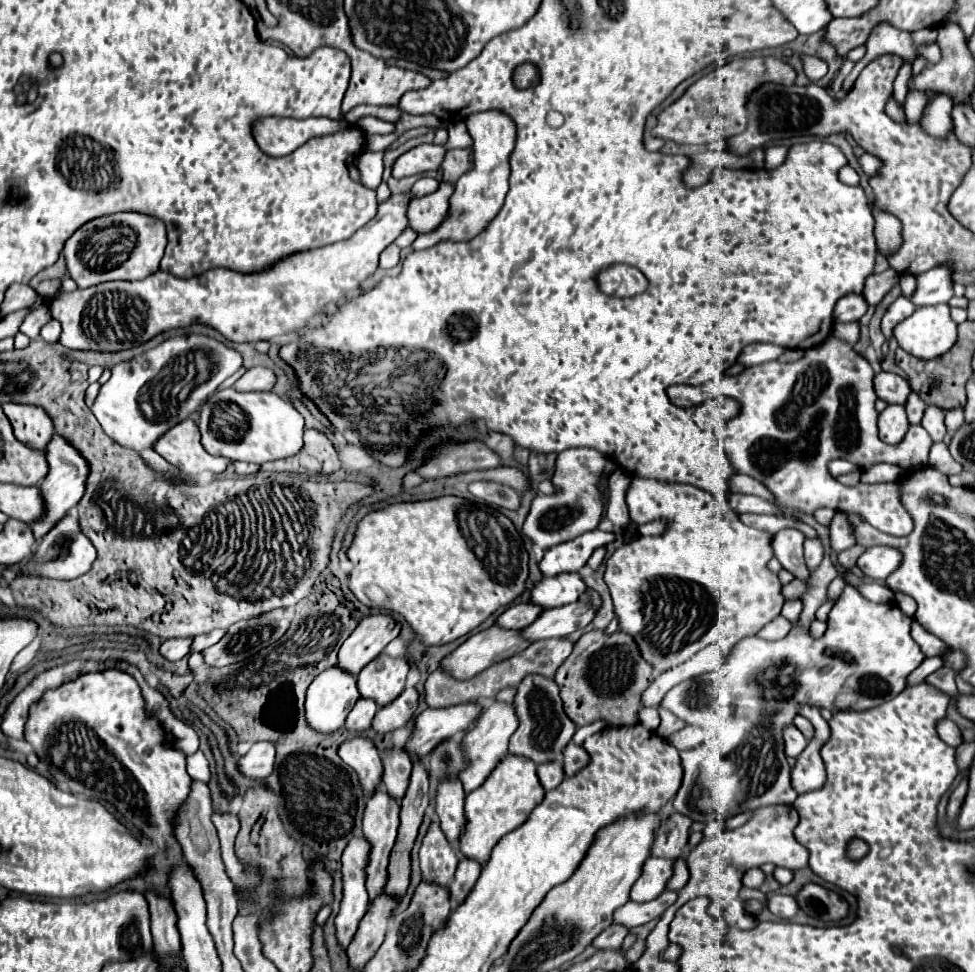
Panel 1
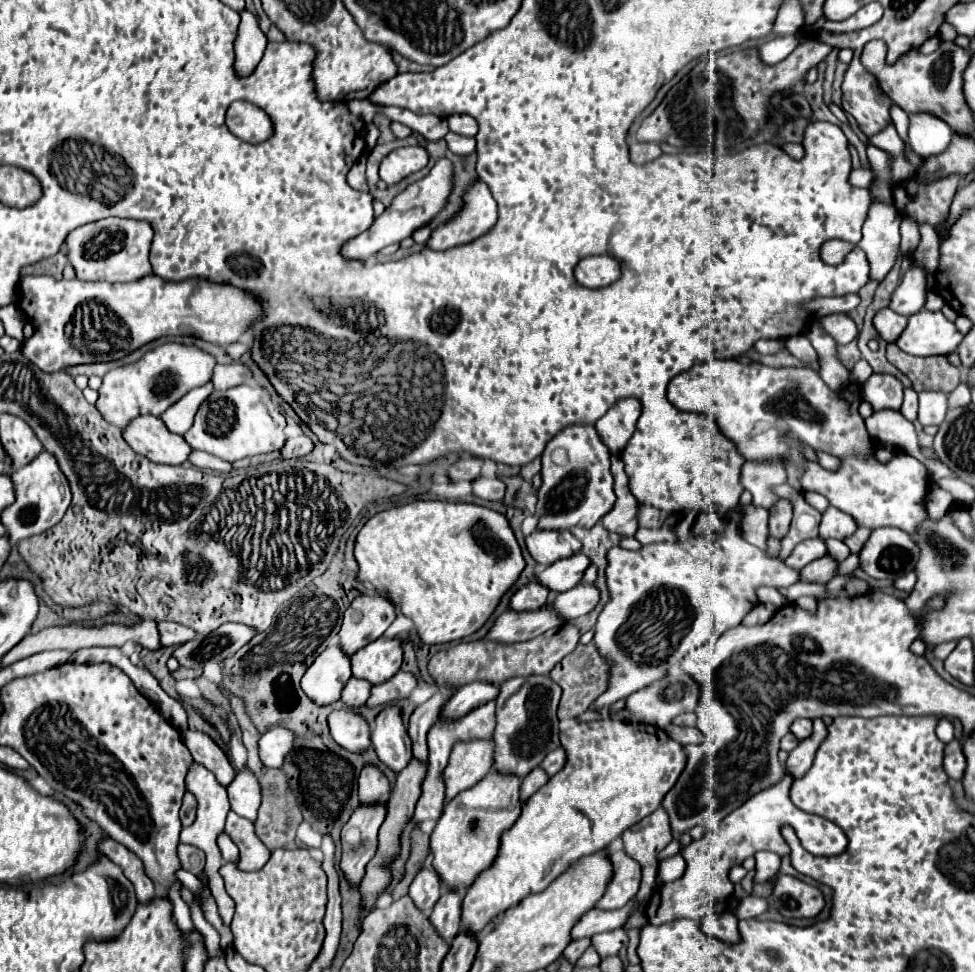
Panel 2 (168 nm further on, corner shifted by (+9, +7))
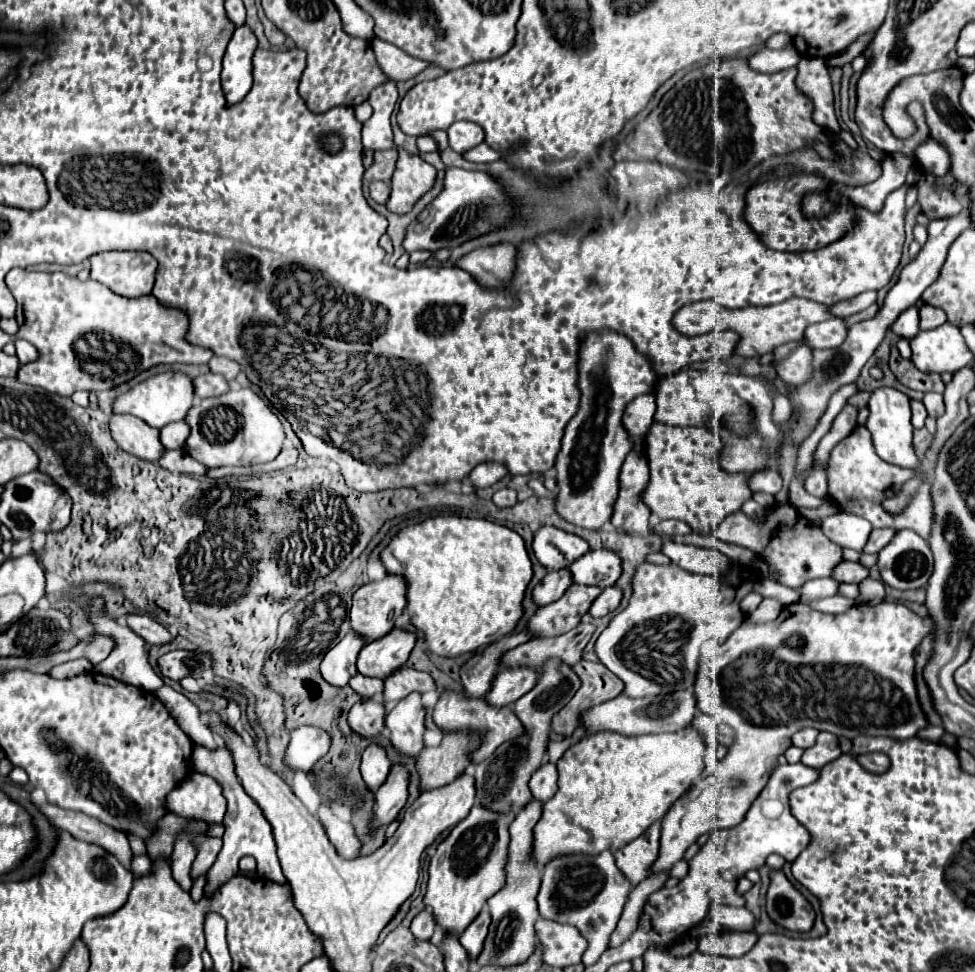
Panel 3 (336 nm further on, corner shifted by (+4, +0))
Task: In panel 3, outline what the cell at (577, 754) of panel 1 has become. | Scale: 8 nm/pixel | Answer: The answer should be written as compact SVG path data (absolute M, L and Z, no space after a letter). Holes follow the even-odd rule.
M544 763L530 779L528 787L532 791L532 797L540 803L546 803L548 799L552 799L552 795L556 793L556 781L558 781L558 771L554 763Z

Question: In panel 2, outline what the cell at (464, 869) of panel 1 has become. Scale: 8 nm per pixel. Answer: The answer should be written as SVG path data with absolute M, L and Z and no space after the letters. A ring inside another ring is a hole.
M443 888L443 896L437 900L429 920L437 928L439 936L451 940L459 932L459 916L461 916L461 900L463 896L455 892L455 888Z

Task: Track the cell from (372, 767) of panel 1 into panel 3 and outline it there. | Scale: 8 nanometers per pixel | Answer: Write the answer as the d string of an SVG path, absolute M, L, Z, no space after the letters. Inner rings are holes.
M376 699L356 703L348 715L350 727L362 737L378 735L384 729L384 719L386 719L386 707L382 701Z

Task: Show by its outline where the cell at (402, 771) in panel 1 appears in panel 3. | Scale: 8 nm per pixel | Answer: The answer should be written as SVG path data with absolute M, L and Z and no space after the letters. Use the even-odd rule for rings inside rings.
M410 693L388 713L386 725L392 731L390 741L398 751L406 755L418 755L422 751L422 733L426 729L424 717L426 709L420 693Z

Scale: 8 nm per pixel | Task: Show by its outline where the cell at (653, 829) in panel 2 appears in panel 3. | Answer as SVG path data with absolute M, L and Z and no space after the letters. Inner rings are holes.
M654 823L644 835L616 851L616 865L632 885L638 885L646 879L646 867L650 867L650 863L654 863L658 857L658 843L660 823Z

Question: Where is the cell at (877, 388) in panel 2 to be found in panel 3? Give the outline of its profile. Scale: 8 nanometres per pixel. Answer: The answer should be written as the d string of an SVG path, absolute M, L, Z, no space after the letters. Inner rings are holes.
M880 387L872 393L872 397L868 401L868 409L870 409L870 415L868 415L866 427L872 433L872 445L874 445L876 455L880 459L884 459L886 463L914 469L920 463L920 459L916 457L916 453L912 449L914 427L910 423L910 399L896 389Z

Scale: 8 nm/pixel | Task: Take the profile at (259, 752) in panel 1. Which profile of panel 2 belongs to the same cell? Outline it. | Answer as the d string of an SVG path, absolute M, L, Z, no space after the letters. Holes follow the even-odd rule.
M271 728L261 734L257 748L261 764L267 768L281 768L285 752L293 750L293 734L287 728Z

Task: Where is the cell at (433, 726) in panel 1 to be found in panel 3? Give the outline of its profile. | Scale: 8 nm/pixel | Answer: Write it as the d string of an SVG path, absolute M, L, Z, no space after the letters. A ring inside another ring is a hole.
M506 667L502 669L494 683L490 693L486 695L486 701L492 703L494 707L504 707L520 699L534 687L538 681L538 673L530 667Z

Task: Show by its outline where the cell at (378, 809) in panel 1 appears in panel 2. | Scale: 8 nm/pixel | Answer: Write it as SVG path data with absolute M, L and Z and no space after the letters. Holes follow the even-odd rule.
M365 766L359 776L359 802L363 806L387 804L389 794L391 786L387 778L375 766Z

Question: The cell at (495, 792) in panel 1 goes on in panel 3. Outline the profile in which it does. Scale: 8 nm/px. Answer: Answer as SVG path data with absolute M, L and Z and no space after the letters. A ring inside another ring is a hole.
M474 805L470 809L470 815L460 821L438 845L428 869L430 879L424 895L424 905L426 909L430 907L442 933L462 935L462 931L478 917L484 903L502 889L510 843L508 823L512 819L514 811L510 811L510 815L490 815L490 811L482 811L482 807Z

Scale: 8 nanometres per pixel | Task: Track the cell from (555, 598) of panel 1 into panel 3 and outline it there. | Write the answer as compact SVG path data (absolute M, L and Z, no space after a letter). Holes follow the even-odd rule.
M594 549L570 565L574 583L610 587L622 575L622 559L610 549Z

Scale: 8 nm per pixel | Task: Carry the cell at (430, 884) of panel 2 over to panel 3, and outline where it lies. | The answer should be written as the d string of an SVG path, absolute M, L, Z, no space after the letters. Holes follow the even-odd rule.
M422 911L414 917L412 925L410 925L410 931L414 935L414 939L418 941L430 941L432 933L434 933L434 917L430 915L430 911Z

